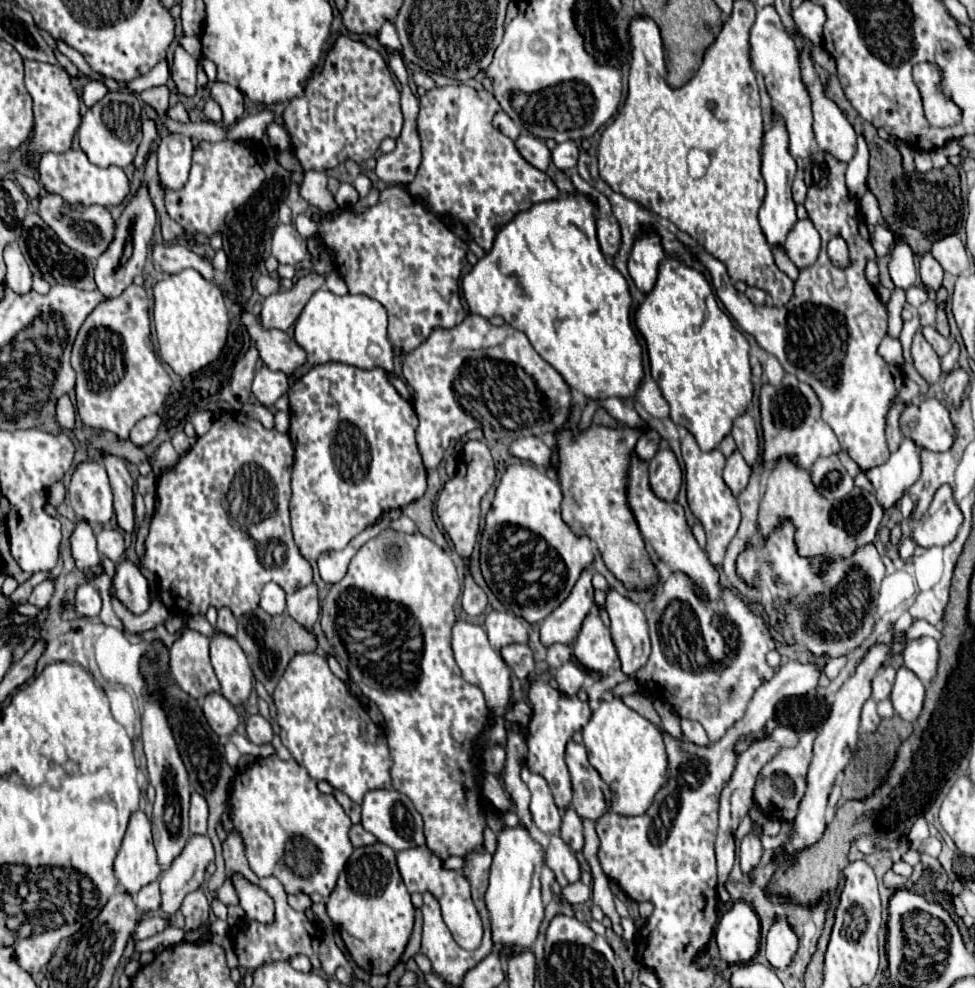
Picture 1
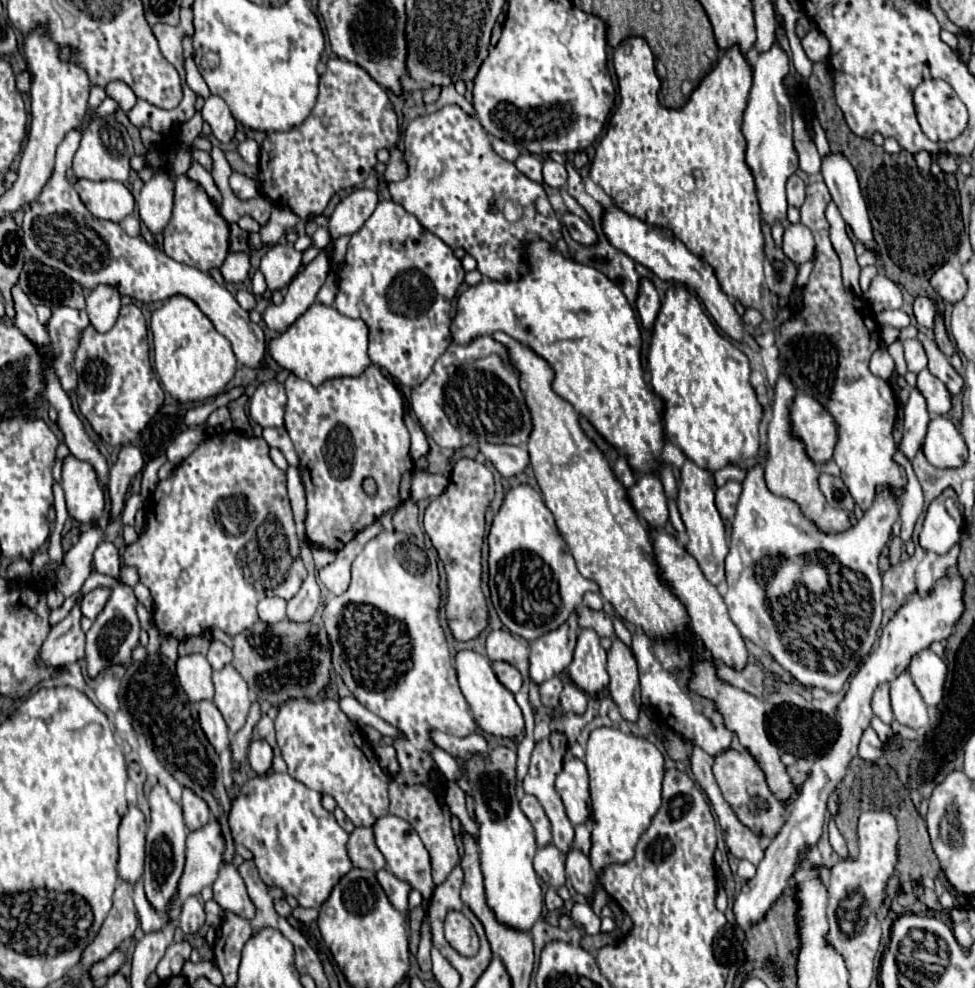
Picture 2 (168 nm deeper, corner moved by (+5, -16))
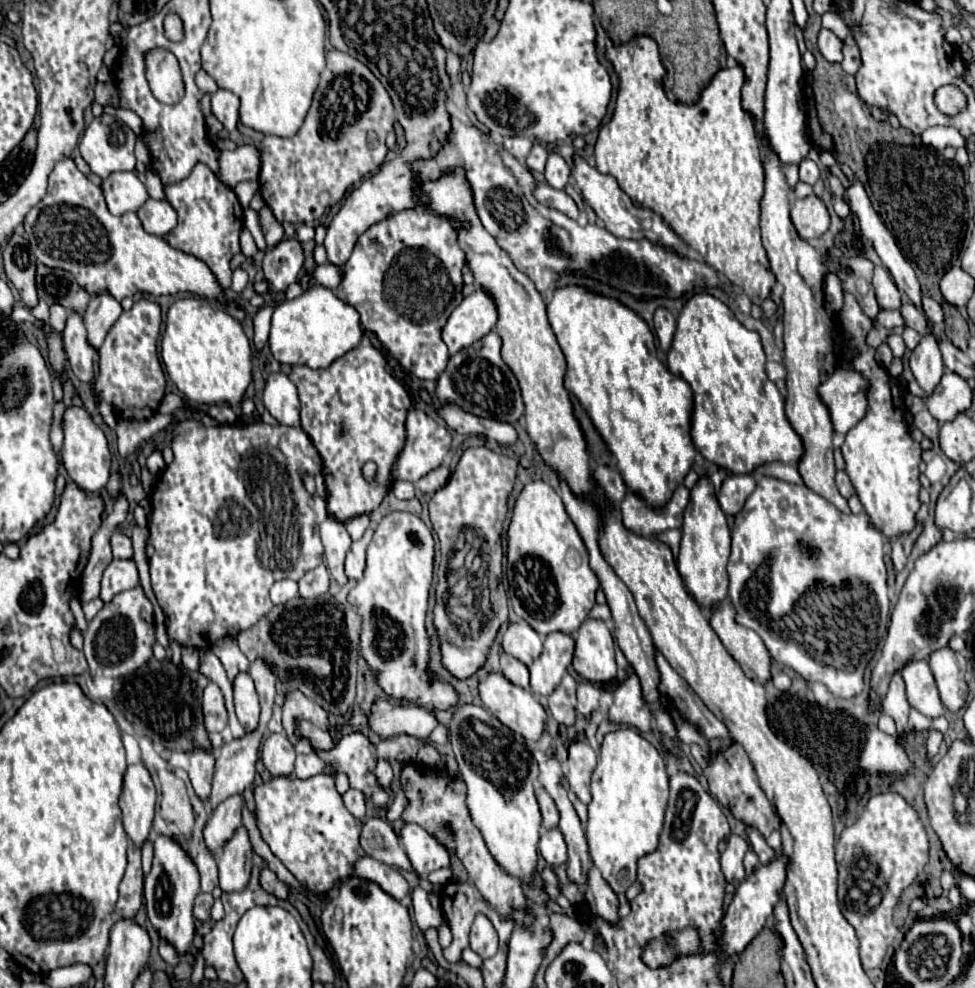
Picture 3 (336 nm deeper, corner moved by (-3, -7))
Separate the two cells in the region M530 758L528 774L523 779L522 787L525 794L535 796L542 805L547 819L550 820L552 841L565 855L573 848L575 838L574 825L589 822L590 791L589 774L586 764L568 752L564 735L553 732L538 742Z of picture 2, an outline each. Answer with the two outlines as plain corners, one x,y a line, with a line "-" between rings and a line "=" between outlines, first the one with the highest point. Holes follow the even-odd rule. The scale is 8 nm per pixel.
553,732
548,737
538,742
530,758
530,768
528,768
528,774
523,779
522,787
525,794
535,796
539,804
542,805
543,811
546,813
547,819
550,820
552,841
556,847
565,855
569,850
573,848
573,842
575,838
574,825
570,823
568,815
564,809
564,803
560,796
556,793
555,781
557,774
562,770
563,759
568,753
567,741
564,735
559,732
=
570,752
565,755
562,770
557,774
555,789
573,825
589,822
590,791
586,764

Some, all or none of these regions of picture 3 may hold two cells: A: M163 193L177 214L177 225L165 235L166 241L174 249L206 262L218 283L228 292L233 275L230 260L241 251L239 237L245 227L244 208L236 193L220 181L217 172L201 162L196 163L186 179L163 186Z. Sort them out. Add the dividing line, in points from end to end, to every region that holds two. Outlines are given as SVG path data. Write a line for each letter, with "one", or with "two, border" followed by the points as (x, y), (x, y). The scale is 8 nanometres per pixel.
A: one

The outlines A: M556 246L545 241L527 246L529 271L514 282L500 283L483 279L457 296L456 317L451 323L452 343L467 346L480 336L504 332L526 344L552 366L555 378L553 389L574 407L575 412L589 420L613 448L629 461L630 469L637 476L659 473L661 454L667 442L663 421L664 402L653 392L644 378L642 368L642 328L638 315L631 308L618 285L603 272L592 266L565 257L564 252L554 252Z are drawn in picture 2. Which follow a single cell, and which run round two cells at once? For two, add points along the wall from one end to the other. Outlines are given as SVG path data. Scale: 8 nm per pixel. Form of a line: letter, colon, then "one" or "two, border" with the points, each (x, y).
A: one

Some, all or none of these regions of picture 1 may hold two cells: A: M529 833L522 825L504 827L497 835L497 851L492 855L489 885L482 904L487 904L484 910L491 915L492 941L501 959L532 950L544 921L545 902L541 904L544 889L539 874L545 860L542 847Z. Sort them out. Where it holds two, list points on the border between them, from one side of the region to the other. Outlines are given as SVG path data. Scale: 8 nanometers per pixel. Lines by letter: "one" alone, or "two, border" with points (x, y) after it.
A: one

